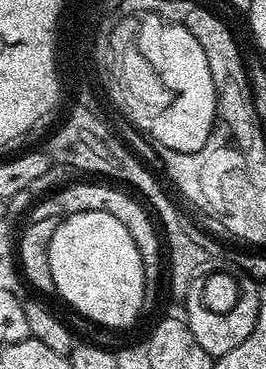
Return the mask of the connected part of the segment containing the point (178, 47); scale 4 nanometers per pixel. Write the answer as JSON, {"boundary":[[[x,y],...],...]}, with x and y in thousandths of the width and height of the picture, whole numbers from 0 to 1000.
{"boundary":[[[699,73],[688,81],[628,81],[613,92],[605,119],[613,144],[613,190],[635,206],[643,233],[673,244],[673,276],[613,309],[598,341],[564,366],[594,393],[662,404],[665,412],[726,412],[748,407],[786,379],[793,344],[808,339],[808,230],[786,195],[786,163],[771,163],[771,141],[756,119]]]}

